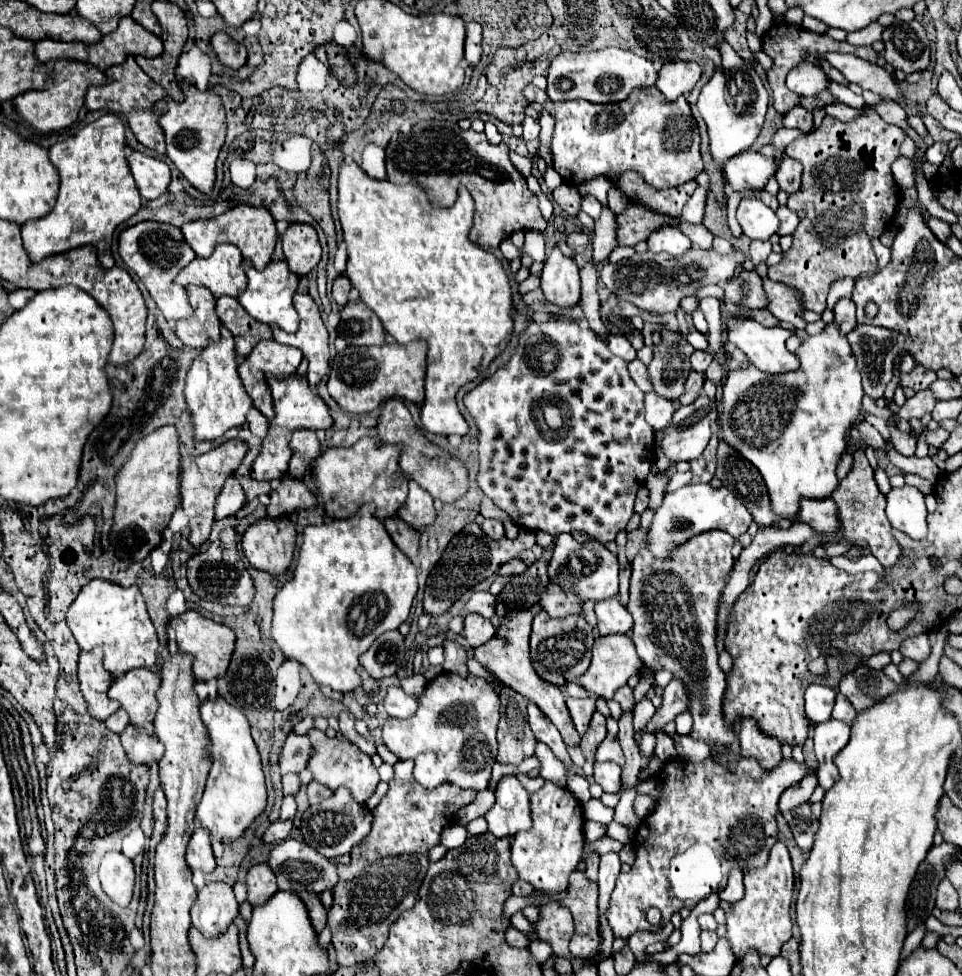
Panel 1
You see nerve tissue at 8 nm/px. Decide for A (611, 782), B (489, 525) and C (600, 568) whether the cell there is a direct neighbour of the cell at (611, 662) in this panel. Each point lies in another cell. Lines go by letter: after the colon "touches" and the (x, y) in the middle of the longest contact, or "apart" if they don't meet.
A: apart
B: apart
C: apart

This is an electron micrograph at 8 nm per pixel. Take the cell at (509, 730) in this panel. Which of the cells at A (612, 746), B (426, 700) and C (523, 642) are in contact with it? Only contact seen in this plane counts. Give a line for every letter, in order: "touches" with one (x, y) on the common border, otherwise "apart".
A: apart
B: touches (496, 727)
C: touches (516, 691)

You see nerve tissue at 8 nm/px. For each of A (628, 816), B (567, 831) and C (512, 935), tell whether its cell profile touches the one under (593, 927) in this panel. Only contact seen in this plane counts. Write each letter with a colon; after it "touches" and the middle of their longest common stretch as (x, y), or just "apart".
A: apart
B: touches (568, 878)
C: apart

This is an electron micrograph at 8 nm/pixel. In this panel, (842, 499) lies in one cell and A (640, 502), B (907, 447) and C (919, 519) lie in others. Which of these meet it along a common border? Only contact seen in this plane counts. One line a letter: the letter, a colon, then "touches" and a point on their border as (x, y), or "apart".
A: apart
B: apart
C: touches (885, 513)

